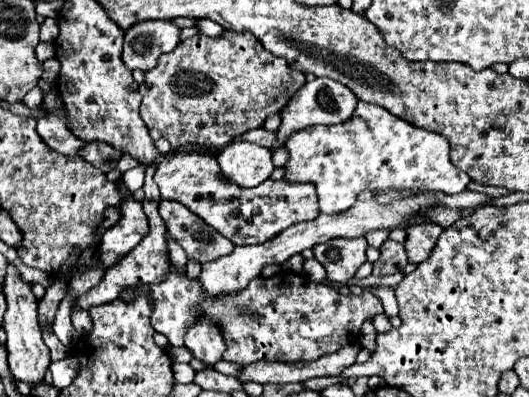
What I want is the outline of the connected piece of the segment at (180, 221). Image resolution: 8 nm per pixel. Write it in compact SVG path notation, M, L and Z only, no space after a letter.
M161 201L159 213L167 225L169 235L185 249L187 257L199 263L207 263L219 259L221 255L229 255L235 249L229 239L225 239L219 231L213 231L201 217L193 215L187 207L177 201Z

